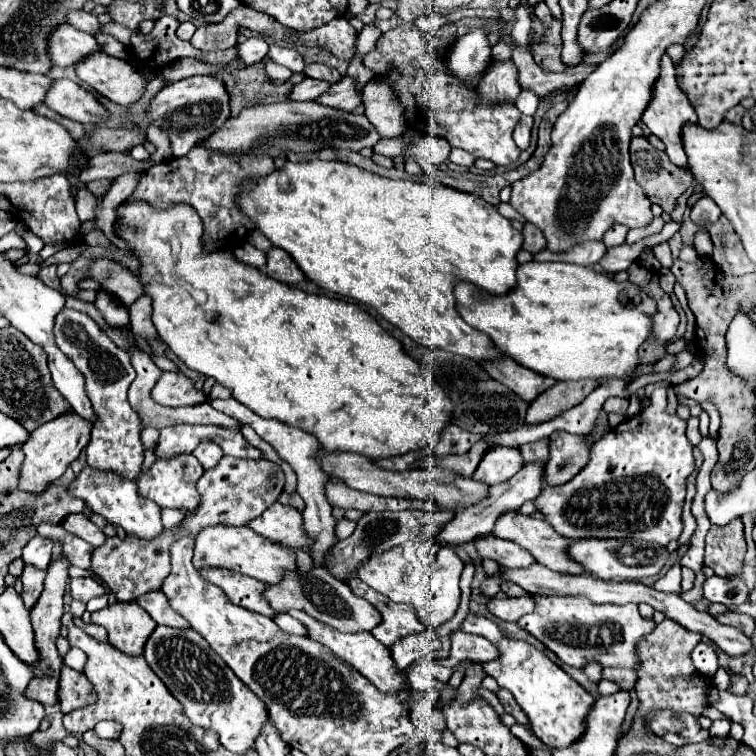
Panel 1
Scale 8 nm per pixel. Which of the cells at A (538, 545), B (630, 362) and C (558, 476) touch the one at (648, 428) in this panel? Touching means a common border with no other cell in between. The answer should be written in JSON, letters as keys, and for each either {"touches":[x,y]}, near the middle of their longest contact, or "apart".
{"A":{"touches":[556,530]},"B":"apart","C":{"touches":[579,472]}}

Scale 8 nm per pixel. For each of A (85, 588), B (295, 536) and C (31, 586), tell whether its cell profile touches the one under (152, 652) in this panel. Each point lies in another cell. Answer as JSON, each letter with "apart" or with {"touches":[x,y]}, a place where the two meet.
{"A":"apart","B":"apart","C":"apart"}

